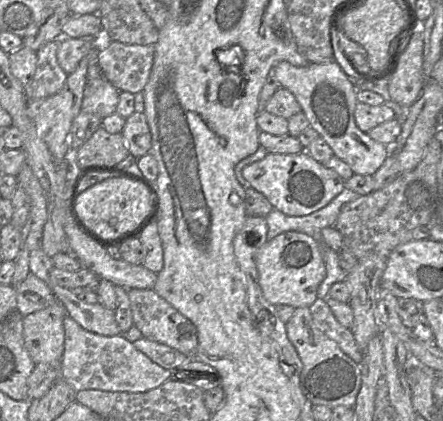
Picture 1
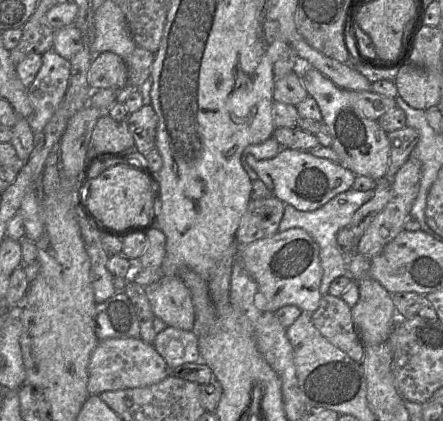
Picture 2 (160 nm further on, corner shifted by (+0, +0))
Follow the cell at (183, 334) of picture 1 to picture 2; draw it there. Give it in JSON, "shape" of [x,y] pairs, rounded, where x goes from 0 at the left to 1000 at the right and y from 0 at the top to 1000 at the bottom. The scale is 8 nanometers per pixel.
{"shape":[[[375,653],[327,682],[345,746],[379,777],[433,786],[440,741],[433,703],[404,653]]]}

